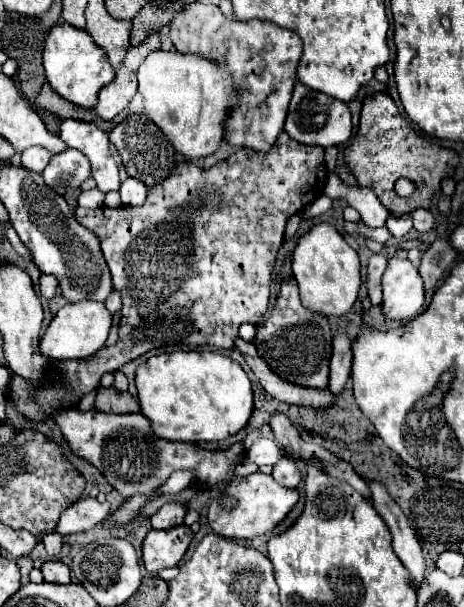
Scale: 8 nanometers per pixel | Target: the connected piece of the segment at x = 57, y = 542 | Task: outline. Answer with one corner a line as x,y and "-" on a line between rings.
48,533
48,535
44,537
44,547
46,547
48,555
56,557
56,555
60,553
60,549
62,549
62,535
58,535
58,533

